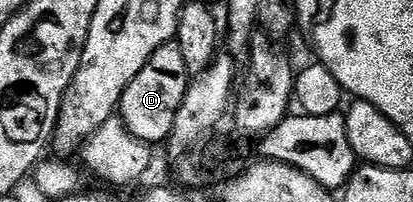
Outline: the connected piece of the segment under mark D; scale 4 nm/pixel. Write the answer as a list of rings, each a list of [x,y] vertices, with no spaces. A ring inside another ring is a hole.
[[[170,42],[159,46],[159,50],[151,54],[147,66],[143,66],[143,70],[139,70],[135,78],[131,78],[131,86],[127,86],[121,99],[119,115],[131,130],[131,134],[135,134],[135,138],[139,138],[147,145],[164,145],[172,134],[175,116],[179,113],[190,81],[187,65],[183,62],[183,53],[177,43]]]

